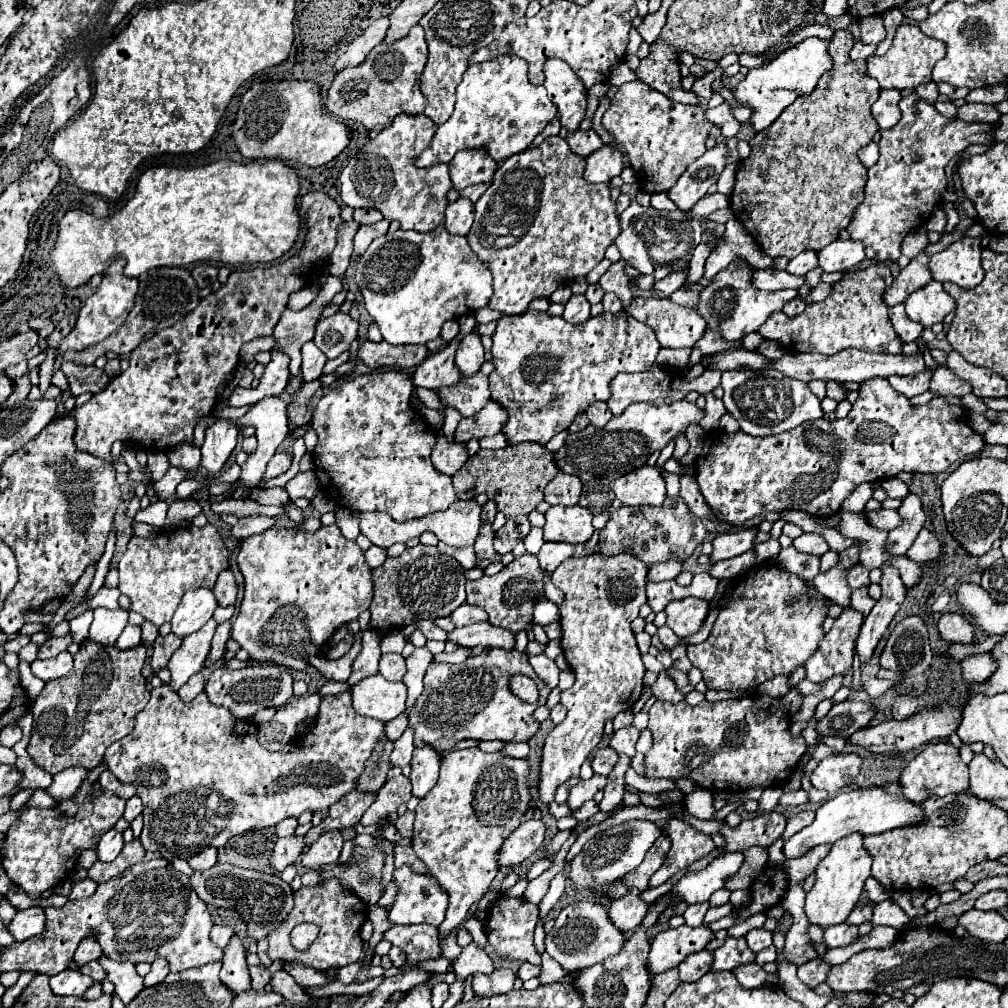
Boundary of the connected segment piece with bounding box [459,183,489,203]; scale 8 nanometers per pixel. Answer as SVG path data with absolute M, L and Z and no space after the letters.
M479 183L479 185L471 185L471 187L465 187L463 191L459 191L459 195L461 197L465 197L465 199L469 199L469 201L477 201L483 193L485 193L485 189L489 187L489 183Z

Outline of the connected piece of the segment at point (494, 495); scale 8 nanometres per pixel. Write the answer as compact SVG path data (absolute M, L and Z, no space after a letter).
M517 443L497 451L481 449L477 455L471 455L453 475L453 487L461 499L473 499L479 493L487 493L487 497L497 503L497 509L505 513L507 523L495 533L495 551L503 555L529 533L531 523L527 515L543 501L543 491L557 473L559 467L555 463L555 453L547 451L541 443Z

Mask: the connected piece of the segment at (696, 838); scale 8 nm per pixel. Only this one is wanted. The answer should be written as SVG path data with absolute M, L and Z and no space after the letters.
M675 817L667 819L667 823L663 827L663 835L667 835L671 839L671 849L669 849L663 865L659 867L659 871L655 871L651 875L649 887L663 885L675 873L687 869L691 863L695 863L697 859L703 859L705 855L709 855L715 849L711 835L697 831L687 821L681 821Z

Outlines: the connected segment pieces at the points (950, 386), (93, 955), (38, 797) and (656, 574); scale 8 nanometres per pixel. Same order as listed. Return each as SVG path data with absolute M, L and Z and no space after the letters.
M937 367L933 371L933 383L931 383L929 391L935 397L949 397L949 395L965 397L967 393L971 393L971 385L965 383L963 379L959 379L951 369Z
M85 937L83 943L79 943L77 951L75 951L75 963L79 965L85 965L87 961L93 961L101 955L101 947L97 943L95 937Z
M43 789L35 791L33 797L27 801L29 807L39 807L39 809L51 809L51 807L55 807L55 803L57 803L57 801L55 801L51 795L47 795Z
M667 559L667 563L655 563L655 567L649 569L647 579L649 581L675 579L681 571L683 571L683 563L679 563L679 559Z

